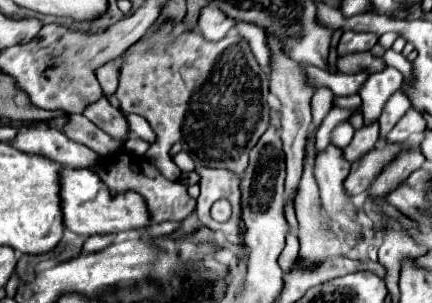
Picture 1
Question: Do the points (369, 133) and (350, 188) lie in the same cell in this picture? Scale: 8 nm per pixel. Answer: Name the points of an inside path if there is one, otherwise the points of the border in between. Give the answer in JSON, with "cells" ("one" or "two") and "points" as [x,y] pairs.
{"cells":"two","points":[[351,163],[377,148],[377,145],[380,143]]}

